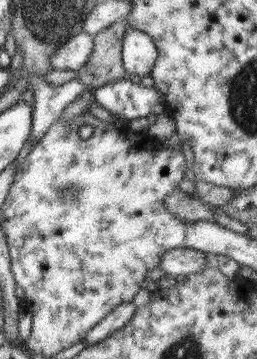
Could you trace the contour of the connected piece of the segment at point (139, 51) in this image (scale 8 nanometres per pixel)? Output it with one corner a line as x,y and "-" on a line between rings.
128,26
122,39
122,58
127,75
143,77
153,70
157,46
147,34

